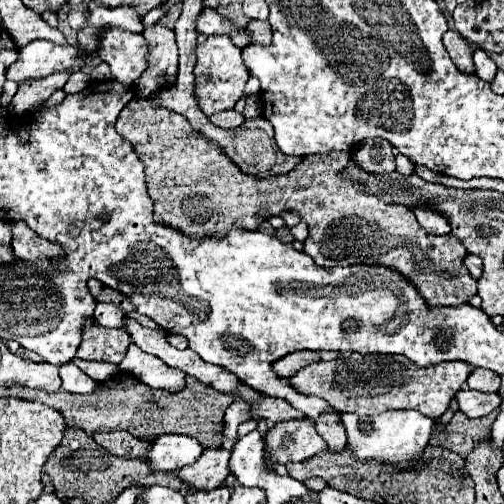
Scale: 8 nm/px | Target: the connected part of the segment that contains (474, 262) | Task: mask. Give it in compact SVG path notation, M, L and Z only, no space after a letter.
M467 255L467 257L465 257L465 267L467 267L467 271L471 273L473 279L479 279L481 273L483 273L483 263L481 263L481 259L475 257L475 255Z

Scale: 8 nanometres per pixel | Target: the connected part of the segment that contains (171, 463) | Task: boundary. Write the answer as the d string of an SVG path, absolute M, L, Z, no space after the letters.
M161 435L147 453L147 467L161 473L177 473L185 465L193 465L203 452L197 439L187 435Z

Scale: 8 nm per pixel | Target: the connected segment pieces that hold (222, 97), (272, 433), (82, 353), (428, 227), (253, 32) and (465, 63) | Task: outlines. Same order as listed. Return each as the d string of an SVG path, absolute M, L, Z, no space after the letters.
M199 35L197 37L197 65L195 65L195 95L201 111L213 115L219 111L233 109L237 99L243 95L249 73L241 61L241 49L233 45L229 35Z
M293 419L275 423L265 435L265 465L273 473L277 463L301 463L327 449L311 419Z
M93 317L85 319L81 331L81 345L77 349L79 359L99 359L119 365L127 353L131 337L125 329L107 329Z
M415 209L413 213L415 213L421 229L425 229L427 233L449 235L451 227L447 225L447 221L443 221L443 217L439 217L439 213L431 213L431 209Z
M249 21L245 31L249 33L251 43L259 43L263 47L271 45L271 27L269 27L269 21Z
M447 31L447 33L443 35L443 45L445 45L447 53L451 55L453 63L455 63L461 71L465 71L465 73L469 73L469 71L473 73L473 71L475 71L473 59L471 59L473 49L469 47L467 41L463 41L463 37L459 37L459 33Z

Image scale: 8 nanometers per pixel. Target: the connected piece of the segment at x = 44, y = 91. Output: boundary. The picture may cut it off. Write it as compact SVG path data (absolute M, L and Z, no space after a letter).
M71 71L67 73L53 73L47 79L37 79L37 81L23 81L13 97L13 101L9 103L9 111L13 115L23 115L23 113L31 113L35 109L35 105L45 103L53 91L63 89L63 85L67 83Z

